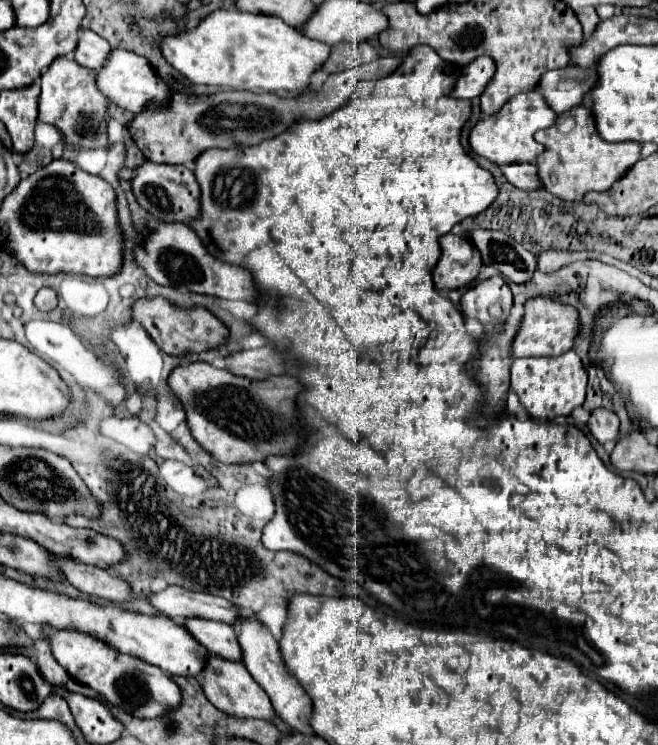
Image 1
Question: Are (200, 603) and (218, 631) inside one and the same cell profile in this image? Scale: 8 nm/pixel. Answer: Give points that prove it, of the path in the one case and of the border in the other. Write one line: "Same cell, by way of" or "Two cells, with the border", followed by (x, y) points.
Two cells, with the border (180, 622), (183, 621), (184, 618), (196, 617), (217, 620), (220, 622), (227, 622), (228, 624), (231, 624), (233, 627), (235, 627)

